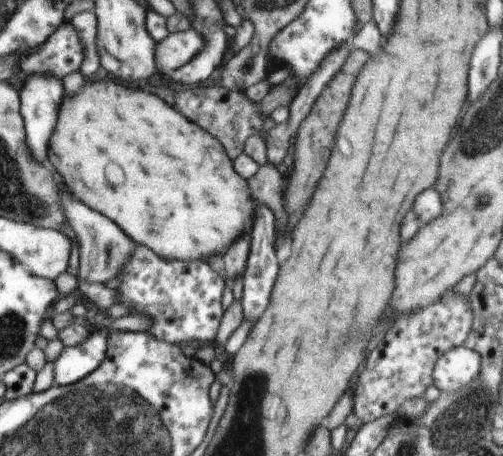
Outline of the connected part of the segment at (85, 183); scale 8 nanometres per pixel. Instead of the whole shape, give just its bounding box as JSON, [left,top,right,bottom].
[46,81,256,261]

